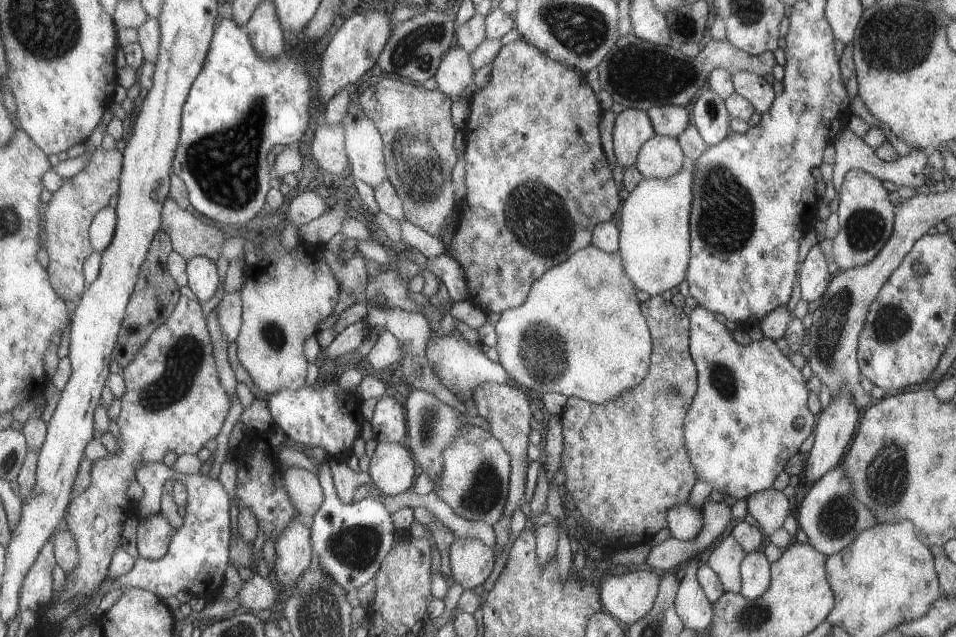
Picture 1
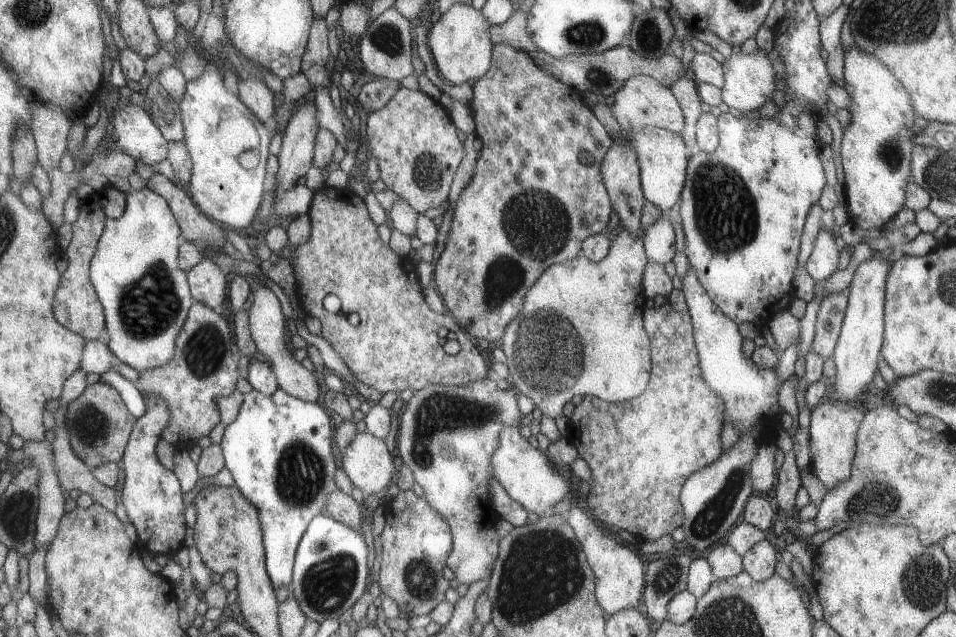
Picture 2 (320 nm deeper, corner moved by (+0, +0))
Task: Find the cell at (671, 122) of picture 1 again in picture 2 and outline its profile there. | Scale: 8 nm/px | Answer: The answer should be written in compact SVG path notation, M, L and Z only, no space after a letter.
M633 76L624 82L624 85L613 94L613 104L609 110L613 112L613 118L617 120L622 131L637 132L645 127L658 127L680 135L684 126L681 108L673 94L667 87L647 76Z

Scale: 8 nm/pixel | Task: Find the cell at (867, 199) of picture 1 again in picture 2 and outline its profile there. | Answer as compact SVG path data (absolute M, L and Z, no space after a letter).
M845 42L845 58L843 58L843 82L845 92L849 95L851 120L843 129L841 140L841 164L845 175L844 190L846 194L845 207L848 212L848 221L853 227L863 230L877 228L881 230L890 219L903 208L905 202L905 184L909 176L909 160L912 160L913 134L911 124L915 120L916 112L912 108L911 96L905 92L899 80L873 54L865 54L857 50L857 46Z

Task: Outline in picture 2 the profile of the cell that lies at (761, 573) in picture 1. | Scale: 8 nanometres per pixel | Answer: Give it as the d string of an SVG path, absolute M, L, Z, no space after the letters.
M768 538L757 542L756 545L741 556L743 571L756 581L763 581L774 574L777 552Z

